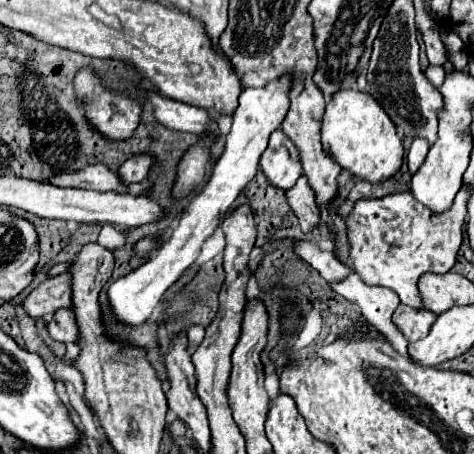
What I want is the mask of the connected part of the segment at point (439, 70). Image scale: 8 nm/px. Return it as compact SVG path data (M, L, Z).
M429 64L424 74L436 88L439 88L445 80L445 71L441 66Z

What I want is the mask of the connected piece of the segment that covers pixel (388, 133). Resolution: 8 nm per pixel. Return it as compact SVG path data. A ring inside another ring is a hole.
M357 89L337 91L325 105L321 119L321 143L325 153L343 169L369 183L383 183L399 171L403 161L403 145L395 133L393 121L369 93Z

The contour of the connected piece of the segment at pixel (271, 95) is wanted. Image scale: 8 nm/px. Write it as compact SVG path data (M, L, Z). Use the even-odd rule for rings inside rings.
M283 75L265 87L259 89L245 89L239 97L239 107L233 115L233 127L225 141L225 151L219 161L213 165L213 175L203 187L203 191L191 201L185 209L177 229L173 235L163 243L153 259L149 259L143 267L131 271L125 277L119 277L109 285L109 301L113 305L115 315L127 325L141 325L145 319L151 317L153 309L163 299L163 293L193 265L197 259L201 245L213 235L213 231L221 223L221 215L229 209L233 199L243 193L249 179L255 177L259 167L259 157L267 147L269 135L277 131L289 111L289 89L293 87L293 77Z

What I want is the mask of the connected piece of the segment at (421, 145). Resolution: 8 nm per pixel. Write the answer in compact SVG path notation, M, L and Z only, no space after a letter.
M415 137L413 139L413 145L409 149L409 155L407 155L407 163L409 163L409 171L411 173L415 173L421 167L421 163L425 161L427 151L429 151L429 141Z

